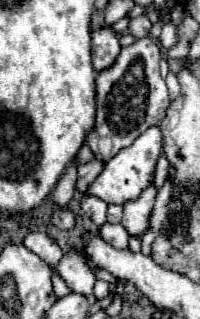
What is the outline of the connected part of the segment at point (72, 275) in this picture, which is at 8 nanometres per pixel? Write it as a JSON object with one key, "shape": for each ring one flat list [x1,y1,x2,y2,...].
{"shape":[[70,248,68,252,64,252,62,260,56,264,56,270,66,280,68,288,72,292,78,292,84,296,92,294,96,278,92,274,92,266,90,266,88,258,80,250]]}

